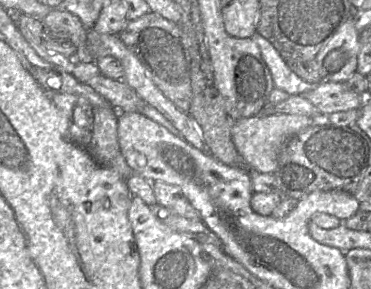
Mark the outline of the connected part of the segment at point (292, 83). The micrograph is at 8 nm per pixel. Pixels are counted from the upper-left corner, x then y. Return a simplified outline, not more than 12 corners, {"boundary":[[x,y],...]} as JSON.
{"boundary":[[259,33],[258,45],[276,88],[291,96],[318,87],[286,65],[273,45]]}

